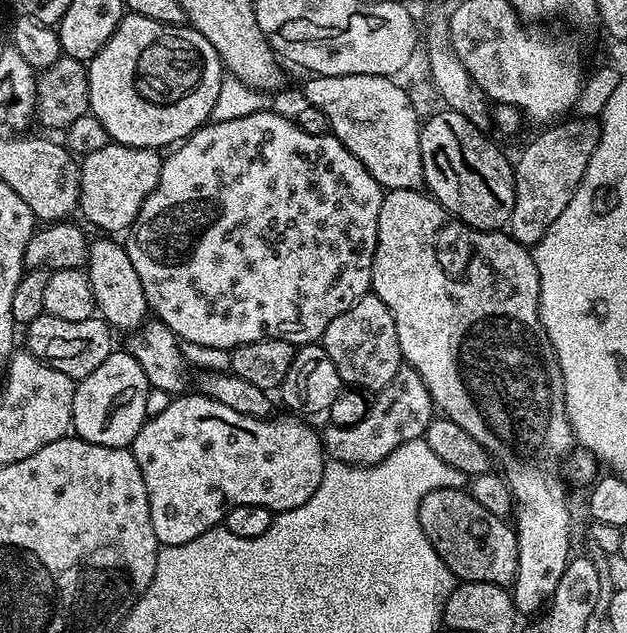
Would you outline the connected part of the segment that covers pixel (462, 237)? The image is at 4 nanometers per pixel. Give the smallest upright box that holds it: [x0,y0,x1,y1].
[371,190,575,616]

